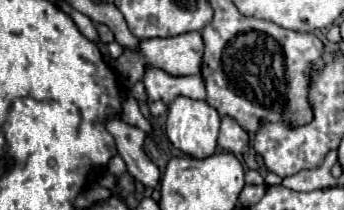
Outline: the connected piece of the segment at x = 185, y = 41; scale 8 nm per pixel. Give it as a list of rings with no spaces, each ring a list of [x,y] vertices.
[[[187,32],[179,36],[169,36],[169,38],[149,38],[149,40],[139,40],[137,50],[125,48],[123,54],[115,60],[115,74],[119,76],[121,82],[125,84],[135,84],[143,80],[145,68],[159,68],[171,76],[189,76],[189,74],[199,74],[201,72],[201,60],[203,60],[203,40],[199,32]]]

